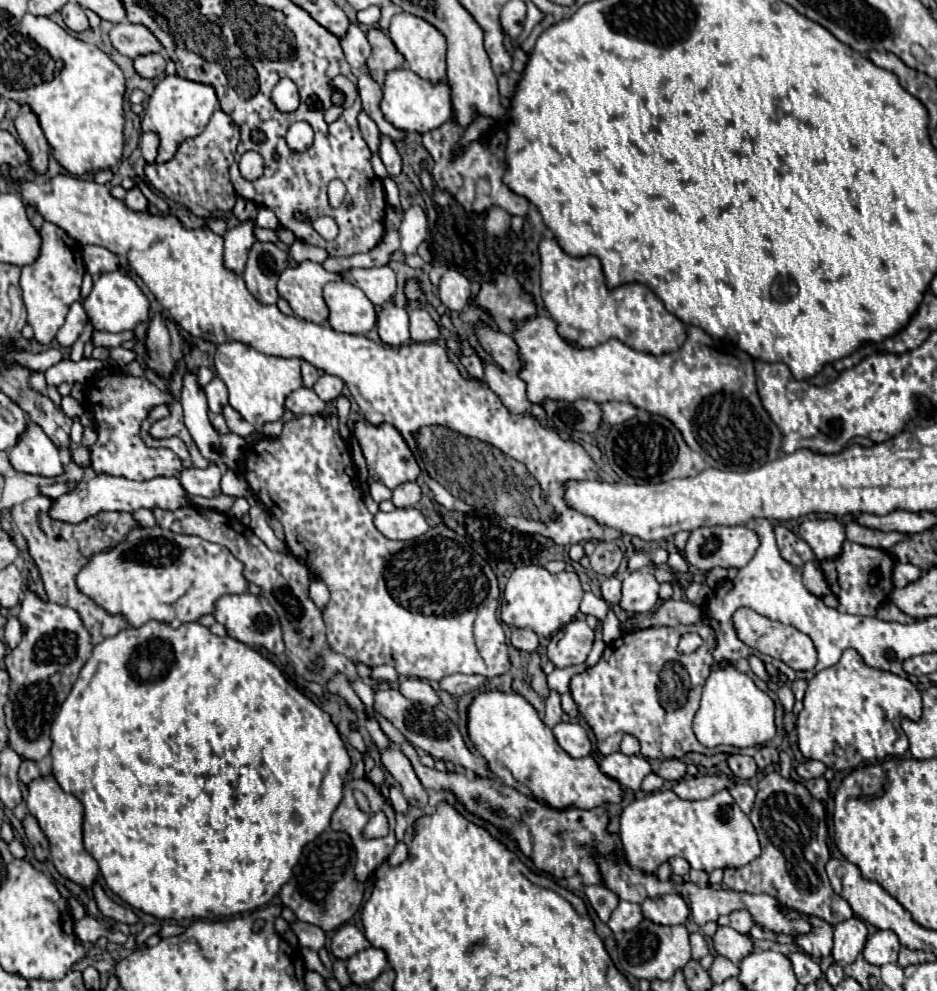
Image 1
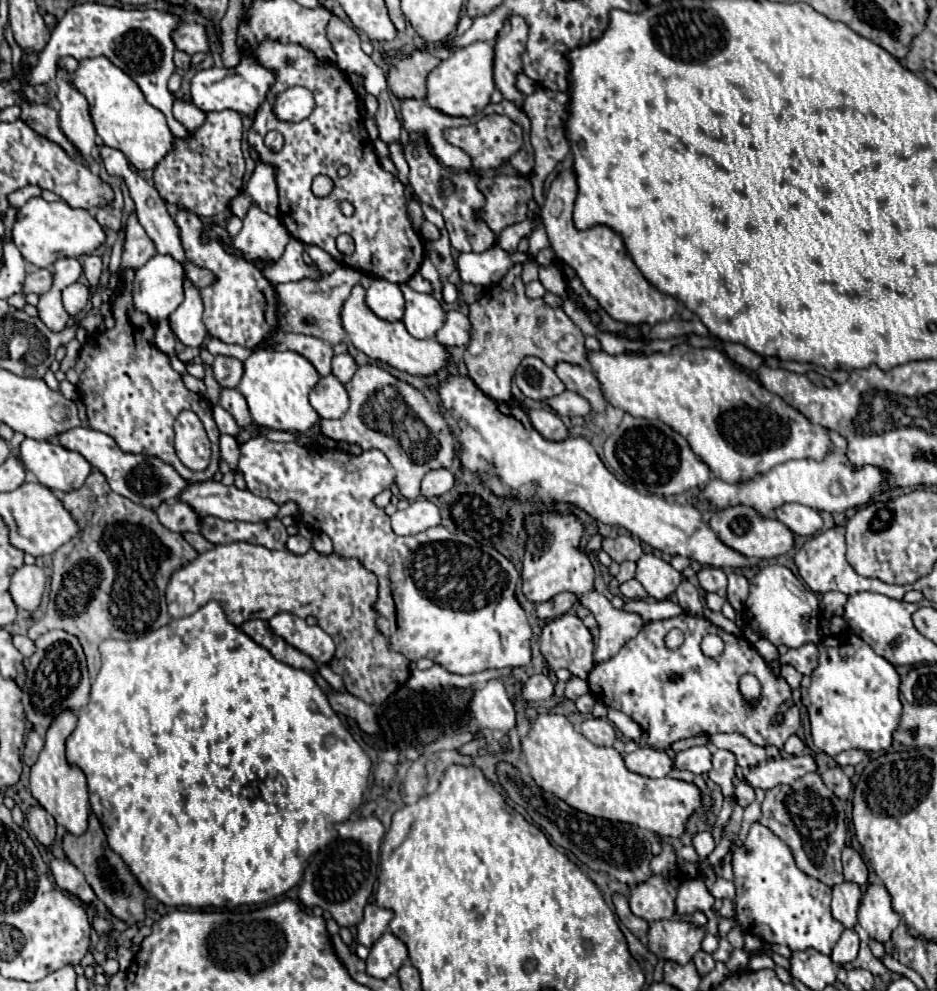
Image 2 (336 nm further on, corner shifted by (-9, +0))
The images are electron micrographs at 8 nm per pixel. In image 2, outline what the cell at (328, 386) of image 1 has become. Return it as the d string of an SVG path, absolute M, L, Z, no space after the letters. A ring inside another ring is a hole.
M339 354L333 358L333 374L335 378L339 378L341 384L347 384L353 378L355 370L357 370L355 360L349 354Z

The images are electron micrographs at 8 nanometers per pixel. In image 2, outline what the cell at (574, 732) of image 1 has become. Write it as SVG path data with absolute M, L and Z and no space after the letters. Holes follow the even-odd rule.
M585 718L581 734L595 746L613 746L615 742L615 728L603 718Z

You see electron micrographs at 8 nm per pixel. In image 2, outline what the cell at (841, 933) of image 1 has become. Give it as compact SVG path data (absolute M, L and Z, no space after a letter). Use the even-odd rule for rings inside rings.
M841 882L839 886L833 888L833 902L831 902L833 918L841 922L845 928L855 928L859 902L861 902L861 888L853 882Z

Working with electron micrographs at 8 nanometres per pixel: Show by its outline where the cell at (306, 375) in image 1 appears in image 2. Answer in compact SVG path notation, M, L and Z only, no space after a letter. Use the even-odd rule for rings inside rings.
M275 332L269 340L269 346L275 350L293 350L305 356L321 376L331 374L331 358L333 358L333 348L313 336L305 334L287 334L287 332Z

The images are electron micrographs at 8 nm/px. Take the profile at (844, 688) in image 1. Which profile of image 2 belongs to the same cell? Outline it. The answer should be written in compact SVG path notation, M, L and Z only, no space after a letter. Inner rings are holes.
M845 632L837 636L825 636L819 648L819 666L811 674L809 686L809 720L811 720L811 738L813 744L829 756L835 756L843 750L863 750L863 752L879 752L887 750L893 744L893 732L899 726L901 718L901 702L899 702L899 674L891 662L883 656L875 654L867 642L863 642L857 634Z

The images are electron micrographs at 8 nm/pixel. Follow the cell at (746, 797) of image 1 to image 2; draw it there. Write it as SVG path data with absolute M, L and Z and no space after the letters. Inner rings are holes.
M739 782L739 784L735 786L735 802L737 802L739 806L747 808L751 802L755 802L755 790L753 790L749 784Z

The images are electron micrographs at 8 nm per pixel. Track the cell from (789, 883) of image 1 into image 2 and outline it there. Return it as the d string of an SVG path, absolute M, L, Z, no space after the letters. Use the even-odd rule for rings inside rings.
M805 774L803 778L795 780L789 786L777 786L765 792L765 800L761 804L761 818L759 822L767 826L775 836L779 836L793 852L795 864L799 870L803 870L811 878L819 878L819 882L827 886L837 886L843 882L841 874L841 852L845 848L845 836L847 836L847 826L845 826L845 810L843 802L823 784L819 774Z

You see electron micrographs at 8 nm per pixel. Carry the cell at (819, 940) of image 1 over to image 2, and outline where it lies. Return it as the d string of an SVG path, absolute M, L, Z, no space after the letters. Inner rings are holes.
M753 822L739 850L733 852L735 874L735 920L743 932L765 942L789 946L791 950L815 948L829 956L839 934L845 930L831 916L831 888L803 874L791 856L789 846L779 840L769 828Z

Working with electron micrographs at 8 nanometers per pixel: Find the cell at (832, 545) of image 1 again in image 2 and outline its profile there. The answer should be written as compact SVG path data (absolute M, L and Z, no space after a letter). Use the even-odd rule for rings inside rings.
M783 504L775 510L775 518L799 536L813 536L823 526L823 518L819 516L819 512L803 504Z

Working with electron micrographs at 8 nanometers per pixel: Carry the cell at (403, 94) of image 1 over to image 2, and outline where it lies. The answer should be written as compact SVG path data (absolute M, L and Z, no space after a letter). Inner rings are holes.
M473 42L465 48L459 48L453 56L431 70L431 74L427 76L425 102L447 116L473 118L489 104L493 90L493 46L489 42Z

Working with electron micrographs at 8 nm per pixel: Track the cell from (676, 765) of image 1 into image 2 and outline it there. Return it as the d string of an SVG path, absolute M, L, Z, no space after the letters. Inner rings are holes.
M695 746L675 756L677 770L689 770L693 774L707 774L711 770L711 752L707 746Z

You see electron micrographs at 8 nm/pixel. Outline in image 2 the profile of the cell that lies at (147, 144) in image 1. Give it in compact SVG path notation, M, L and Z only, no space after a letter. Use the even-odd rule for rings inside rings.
M175 102L173 104L173 116L187 128L187 130L195 130L203 124L205 114L201 110L197 110L193 104L189 102Z

